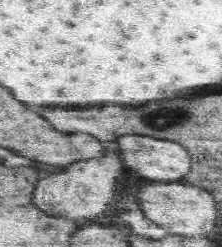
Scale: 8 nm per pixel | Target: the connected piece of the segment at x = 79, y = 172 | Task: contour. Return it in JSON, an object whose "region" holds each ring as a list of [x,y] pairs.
{"region":[[[116,141],[104,142],[100,155],[65,164],[61,172],[44,175],[38,182],[38,189],[34,190],[35,199],[42,211],[52,215],[93,219],[113,202],[116,179],[123,171],[123,158]]]}

